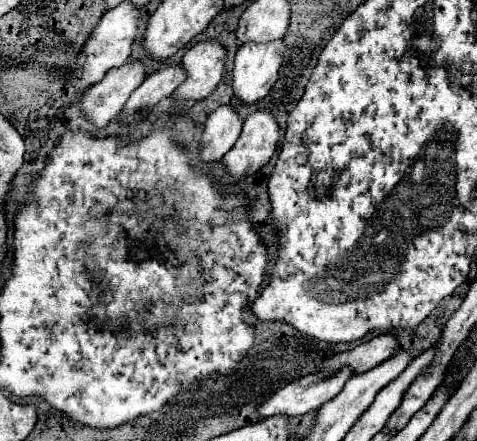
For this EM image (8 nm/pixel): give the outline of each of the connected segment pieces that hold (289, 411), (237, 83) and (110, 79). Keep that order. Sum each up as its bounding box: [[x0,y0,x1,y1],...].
[[258,367,352,419],[232,43,284,105],[80,61,146,129]]

